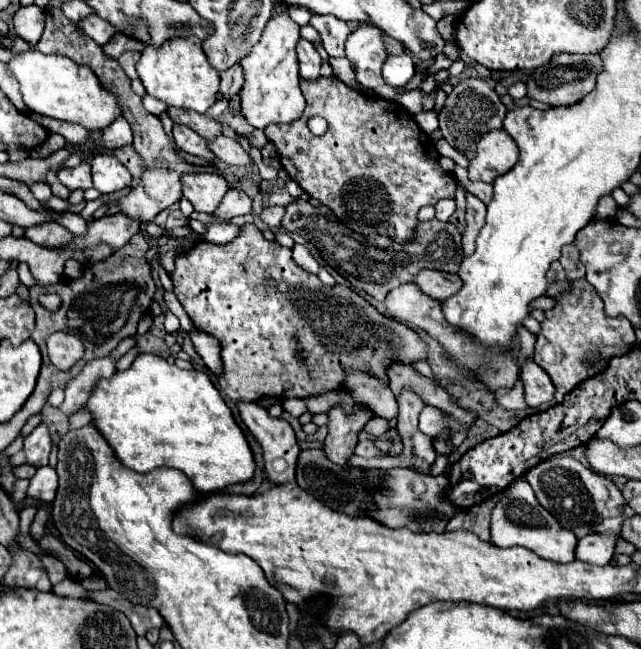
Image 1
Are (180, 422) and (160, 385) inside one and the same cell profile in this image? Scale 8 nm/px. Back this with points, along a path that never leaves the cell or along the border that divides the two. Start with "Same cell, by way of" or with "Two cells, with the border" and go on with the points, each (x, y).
Same cell, by way of (174, 416)

